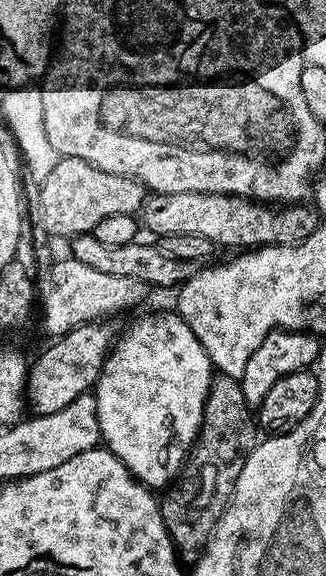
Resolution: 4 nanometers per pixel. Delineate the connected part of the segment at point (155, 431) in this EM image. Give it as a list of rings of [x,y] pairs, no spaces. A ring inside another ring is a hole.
[[[175,310],[161,315],[144,315],[108,352],[104,372],[96,383],[94,394],[98,405],[98,423],[103,446],[107,447],[126,465],[139,483],[153,489],[167,488],[183,472],[184,464],[195,443],[202,417],[204,402],[214,378],[214,368],[206,349],[194,337],[194,329]]]

